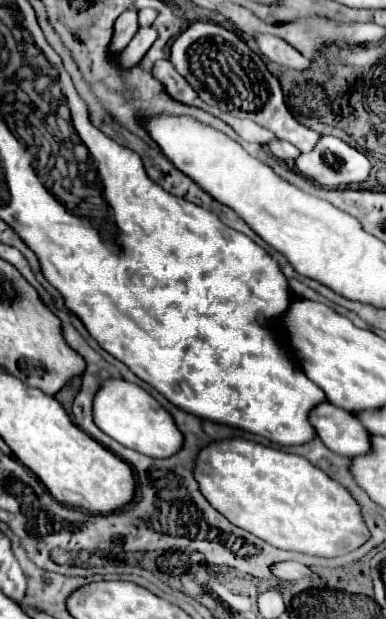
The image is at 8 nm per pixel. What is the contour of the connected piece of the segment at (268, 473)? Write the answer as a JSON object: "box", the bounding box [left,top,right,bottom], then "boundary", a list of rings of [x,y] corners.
{"box":[193,437,369,557],"boundary":[[[231,437],[213,441],[203,447],[197,455],[193,475],[199,483],[201,493],[207,497],[213,509],[217,509],[233,525],[253,533],[255,537],[271,543],[273,547],[309,553],[317,557],[339,557],[357,549],[369,537],[369,531],[361,517],[361,507],[355,503],[349,491],[331,477],[327,477],[315,465],[309,465],[309,461],[299,455],[271,449],[243,437]]]}

